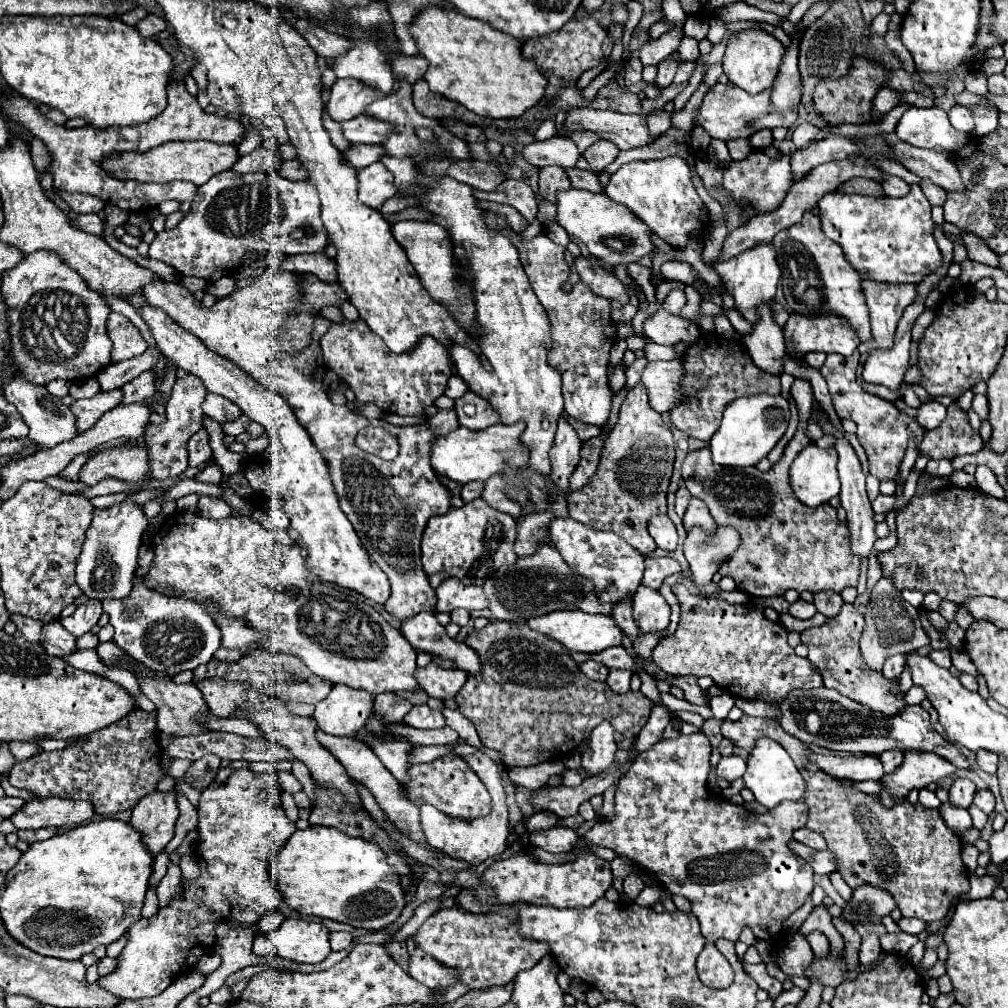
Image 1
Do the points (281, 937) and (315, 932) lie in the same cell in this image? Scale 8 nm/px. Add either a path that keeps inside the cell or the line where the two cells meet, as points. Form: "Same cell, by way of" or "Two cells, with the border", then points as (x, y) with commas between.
Same cell, by way of (307, 934)

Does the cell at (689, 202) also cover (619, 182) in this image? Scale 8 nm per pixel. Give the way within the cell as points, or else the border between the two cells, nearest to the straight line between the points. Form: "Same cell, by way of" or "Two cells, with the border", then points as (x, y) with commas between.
Same cell, by way of (679, 197), (632, 195)

